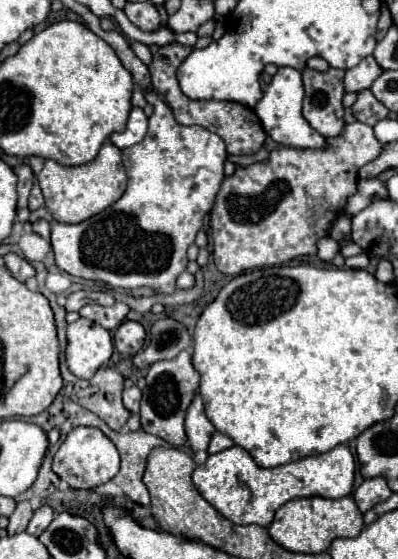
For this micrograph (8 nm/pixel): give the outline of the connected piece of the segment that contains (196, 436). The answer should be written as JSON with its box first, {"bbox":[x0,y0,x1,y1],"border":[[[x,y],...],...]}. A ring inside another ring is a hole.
{"bbox":[185,394,215,452],"border":[[[197,394],[191,402],[191,406],[187,408],[187,418],[185,418],[185,432],[187,432],[187,440],[193,448],[193,452],[199,450],[207,450],[211,434],[215,432],[215,426],[209,422],[209,418],[205,416],[203,410],[203,402],[201,396]]]}

